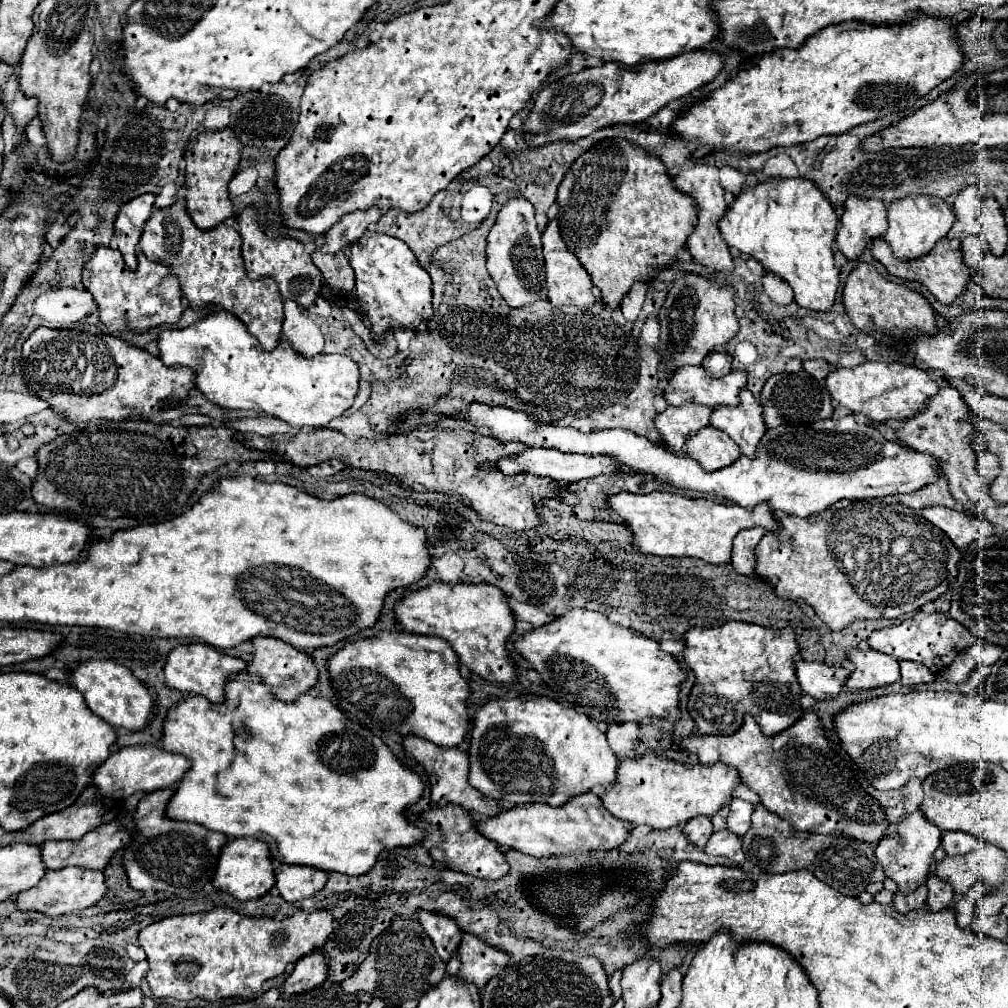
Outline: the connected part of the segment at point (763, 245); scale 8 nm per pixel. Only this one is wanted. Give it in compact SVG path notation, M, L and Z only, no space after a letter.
M797 177L745 187L721 219L719 231L727 247L735 247L759 261L767 273L787 281L799 307L811 311L833 309L839 287L839 269L833 265L837 215L811 181Z

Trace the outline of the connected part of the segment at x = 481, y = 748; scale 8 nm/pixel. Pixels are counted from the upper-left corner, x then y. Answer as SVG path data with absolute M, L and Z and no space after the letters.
M501 697L479 707L473 719L469 759L469 783L483 795L513 805L545 803L551 807L561 807L573 797L589 793L595 787L599 787L599 791L607 791L617 779L619 765L615 753L607 745L605 731L593 719L571 707L563 707L549 697L531 697L527 701Z

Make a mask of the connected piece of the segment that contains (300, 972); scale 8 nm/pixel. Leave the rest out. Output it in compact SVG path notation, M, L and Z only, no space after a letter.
M311 951L295 963L293 973L283 985L283 997L301 995L323 985L327 979L327 961L321 951Z

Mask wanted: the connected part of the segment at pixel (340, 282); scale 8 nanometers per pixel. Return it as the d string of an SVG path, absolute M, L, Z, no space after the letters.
M315 251L313 263L323 273L323 279L329 287L333 287L341 293L353 293L355 275L353 275L353 269L351 269L345 253L339 253L339 257L329 257L329 253Z

